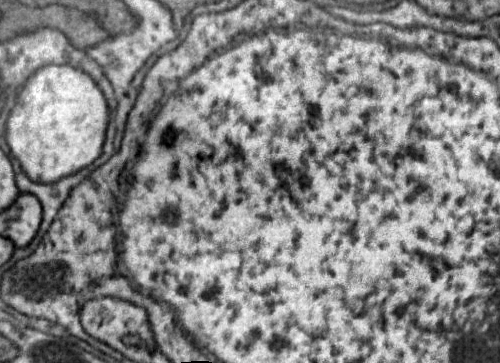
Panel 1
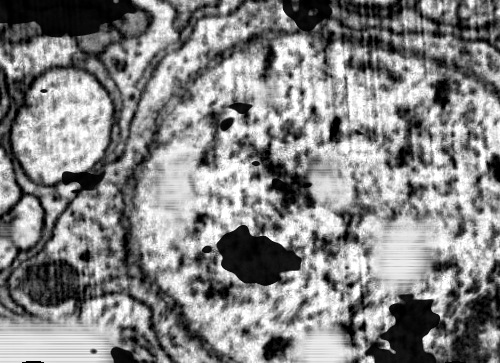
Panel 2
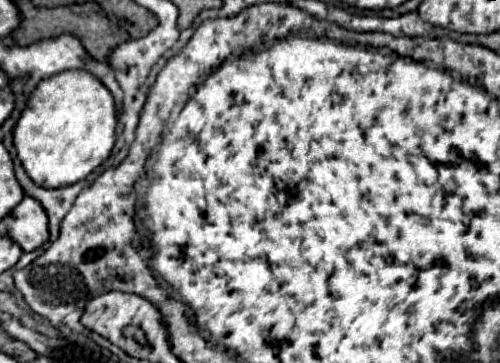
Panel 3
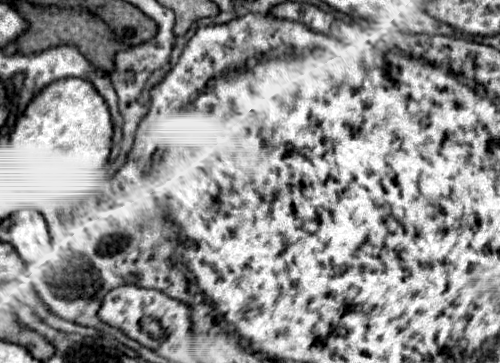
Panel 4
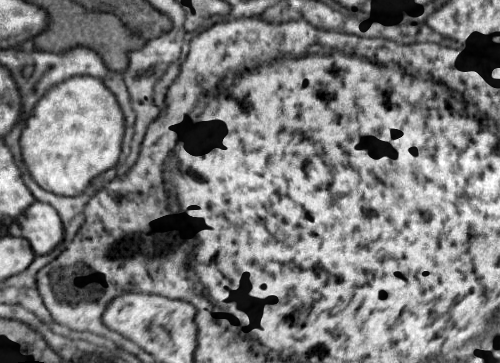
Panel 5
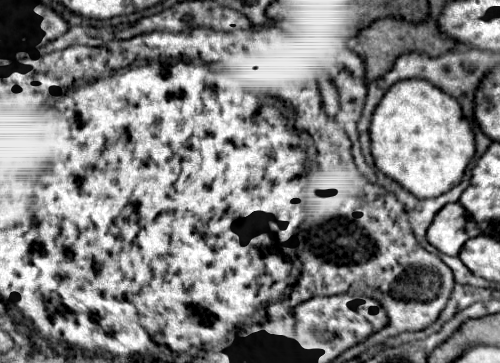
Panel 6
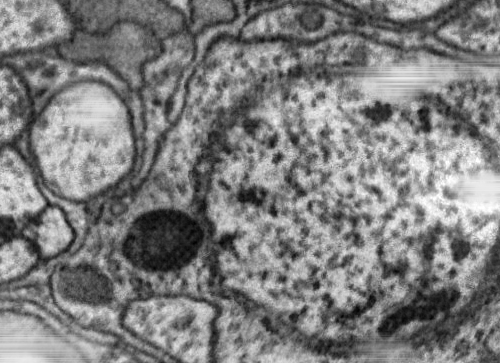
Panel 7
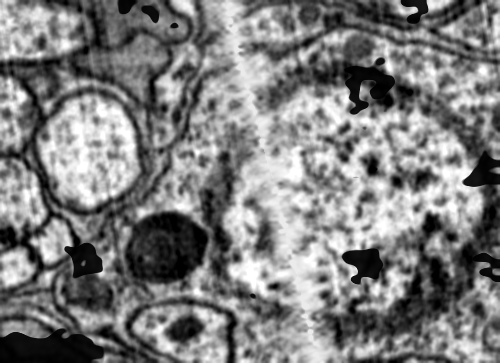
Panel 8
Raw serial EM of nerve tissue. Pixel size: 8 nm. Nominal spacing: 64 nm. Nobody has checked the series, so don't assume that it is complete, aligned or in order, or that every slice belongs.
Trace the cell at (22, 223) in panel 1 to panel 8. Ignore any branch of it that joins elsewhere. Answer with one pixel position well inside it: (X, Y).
(54, 242)

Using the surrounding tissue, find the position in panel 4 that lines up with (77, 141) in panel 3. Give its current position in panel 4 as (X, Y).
(70, 146)

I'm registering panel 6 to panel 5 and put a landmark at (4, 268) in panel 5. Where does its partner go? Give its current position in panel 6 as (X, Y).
(495, 268)

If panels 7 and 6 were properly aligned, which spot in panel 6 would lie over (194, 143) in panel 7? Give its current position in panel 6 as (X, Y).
(305, 143)

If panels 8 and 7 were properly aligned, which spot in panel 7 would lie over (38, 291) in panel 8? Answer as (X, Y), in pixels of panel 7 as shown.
(36, 284)

